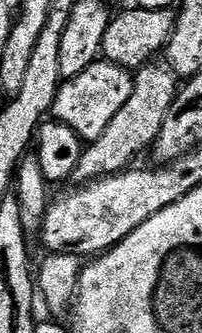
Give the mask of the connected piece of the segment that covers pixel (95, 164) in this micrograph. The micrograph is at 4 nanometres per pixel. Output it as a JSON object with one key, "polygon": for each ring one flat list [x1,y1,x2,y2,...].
{"polygon":[[166,63,143,65,140,69,134,70,133,76,133,95,129,95,125,107,121,107,121,111,117,111,113,118,113,123,105,127,101,139,90,142,84,148,81,163,74,176,76,182,88,183,101,177,122,173,142,149,150,150,158,139,161,127,173,107,175,98,179,95,180,78,175,76,171,66]]}

